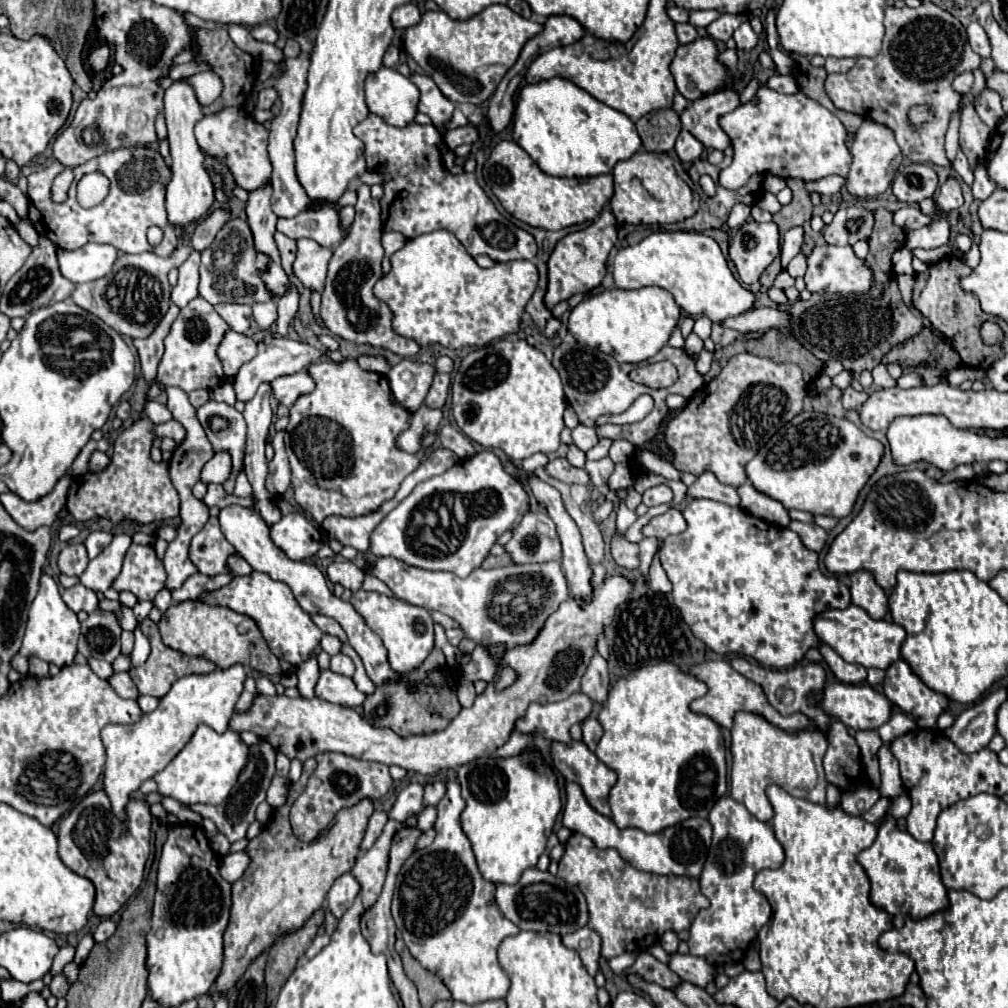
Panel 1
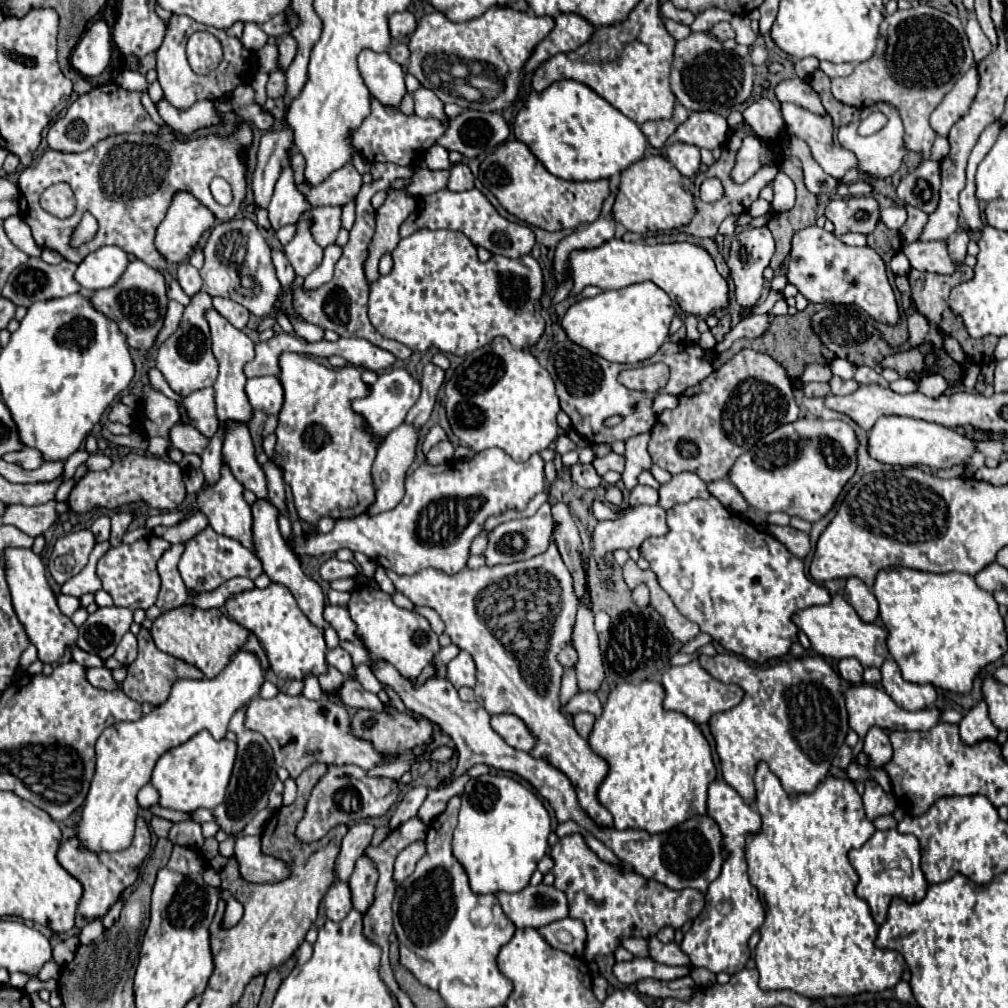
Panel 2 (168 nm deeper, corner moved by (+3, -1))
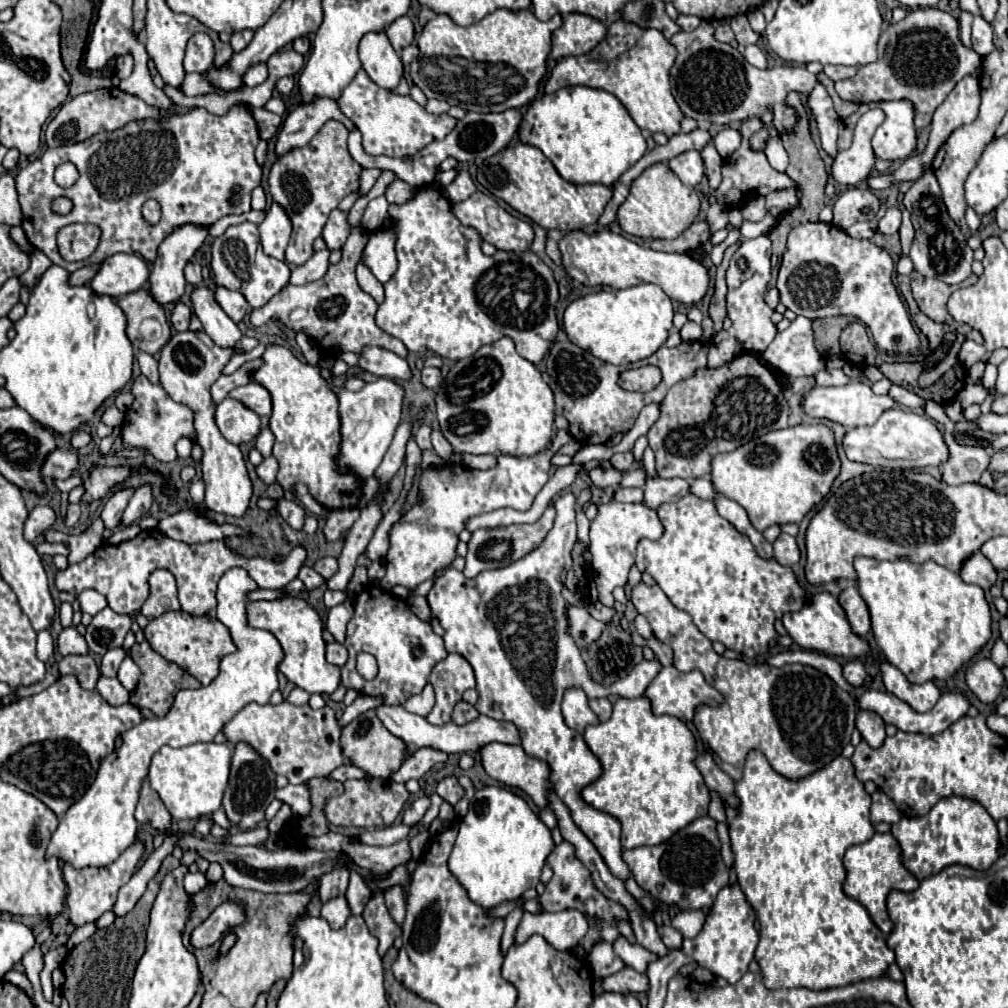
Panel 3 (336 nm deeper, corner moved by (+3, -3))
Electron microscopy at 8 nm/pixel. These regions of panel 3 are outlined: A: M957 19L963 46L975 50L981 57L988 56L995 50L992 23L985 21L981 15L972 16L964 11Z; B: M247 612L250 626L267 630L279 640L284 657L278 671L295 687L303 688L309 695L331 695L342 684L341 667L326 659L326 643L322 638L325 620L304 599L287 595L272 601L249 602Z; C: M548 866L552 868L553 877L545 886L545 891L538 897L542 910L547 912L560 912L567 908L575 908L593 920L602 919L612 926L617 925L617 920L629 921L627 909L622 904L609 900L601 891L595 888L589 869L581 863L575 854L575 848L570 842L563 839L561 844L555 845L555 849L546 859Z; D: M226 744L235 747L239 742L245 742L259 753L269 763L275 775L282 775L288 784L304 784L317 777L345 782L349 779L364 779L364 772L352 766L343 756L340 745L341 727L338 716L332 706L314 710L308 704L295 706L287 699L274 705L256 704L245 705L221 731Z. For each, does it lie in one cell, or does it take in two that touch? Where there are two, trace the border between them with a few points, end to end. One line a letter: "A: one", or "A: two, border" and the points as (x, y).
A: two, border (974, 16), (971, 22), (970, 35), (972, 48)
B: one
C: one
D: two, border (347, 763), (336, 767), (325, 776)

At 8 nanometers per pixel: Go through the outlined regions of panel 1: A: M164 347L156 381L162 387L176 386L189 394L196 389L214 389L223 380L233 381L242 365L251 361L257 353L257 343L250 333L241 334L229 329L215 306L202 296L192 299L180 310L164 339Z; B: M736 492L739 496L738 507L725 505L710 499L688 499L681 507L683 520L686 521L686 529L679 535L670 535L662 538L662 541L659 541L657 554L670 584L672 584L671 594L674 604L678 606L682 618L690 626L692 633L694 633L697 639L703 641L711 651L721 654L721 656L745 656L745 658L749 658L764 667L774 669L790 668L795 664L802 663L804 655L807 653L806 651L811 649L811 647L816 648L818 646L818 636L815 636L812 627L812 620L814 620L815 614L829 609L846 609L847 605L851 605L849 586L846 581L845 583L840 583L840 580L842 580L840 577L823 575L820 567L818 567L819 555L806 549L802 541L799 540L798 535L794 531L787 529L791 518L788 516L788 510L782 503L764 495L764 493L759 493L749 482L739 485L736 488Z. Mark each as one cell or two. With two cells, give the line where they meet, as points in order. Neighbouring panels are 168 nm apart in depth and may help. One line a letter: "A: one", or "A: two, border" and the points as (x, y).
A: two, border (229, 329), (222, 336), (215, 350), (217, 359), (221, 364), (222, 377), (224, 379)
B: two, border (739, 505), (745, 512), (753, 516), (776, 524), (779, 527), (786, 527)

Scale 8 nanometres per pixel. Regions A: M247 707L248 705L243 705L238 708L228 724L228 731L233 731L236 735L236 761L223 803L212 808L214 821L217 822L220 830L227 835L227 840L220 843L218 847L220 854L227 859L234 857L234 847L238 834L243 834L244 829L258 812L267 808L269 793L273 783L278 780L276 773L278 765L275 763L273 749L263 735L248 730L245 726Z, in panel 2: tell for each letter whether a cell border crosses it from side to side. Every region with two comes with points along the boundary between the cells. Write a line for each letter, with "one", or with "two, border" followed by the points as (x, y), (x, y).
A: one

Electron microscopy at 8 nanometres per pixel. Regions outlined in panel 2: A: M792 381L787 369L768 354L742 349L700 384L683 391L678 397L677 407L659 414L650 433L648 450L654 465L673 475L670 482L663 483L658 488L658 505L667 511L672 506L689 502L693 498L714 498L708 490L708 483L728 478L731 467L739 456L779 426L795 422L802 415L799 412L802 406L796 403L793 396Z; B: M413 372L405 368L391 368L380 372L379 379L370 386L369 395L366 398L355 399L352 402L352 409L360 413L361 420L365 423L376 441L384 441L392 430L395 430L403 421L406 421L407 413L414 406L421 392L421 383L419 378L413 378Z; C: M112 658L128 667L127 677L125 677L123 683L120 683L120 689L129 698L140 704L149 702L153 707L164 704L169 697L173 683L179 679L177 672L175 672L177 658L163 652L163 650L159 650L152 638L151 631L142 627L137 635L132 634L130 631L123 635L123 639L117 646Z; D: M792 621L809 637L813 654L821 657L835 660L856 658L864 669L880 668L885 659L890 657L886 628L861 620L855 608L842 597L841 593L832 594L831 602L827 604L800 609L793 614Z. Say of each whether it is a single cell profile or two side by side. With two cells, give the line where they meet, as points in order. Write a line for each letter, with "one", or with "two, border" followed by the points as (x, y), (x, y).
A: two, border (673, 475), (687, 470), (696, 473), (707, 483)
B: one
C: two, border (136, 635), (137, 655), (127, 666)
D: one

